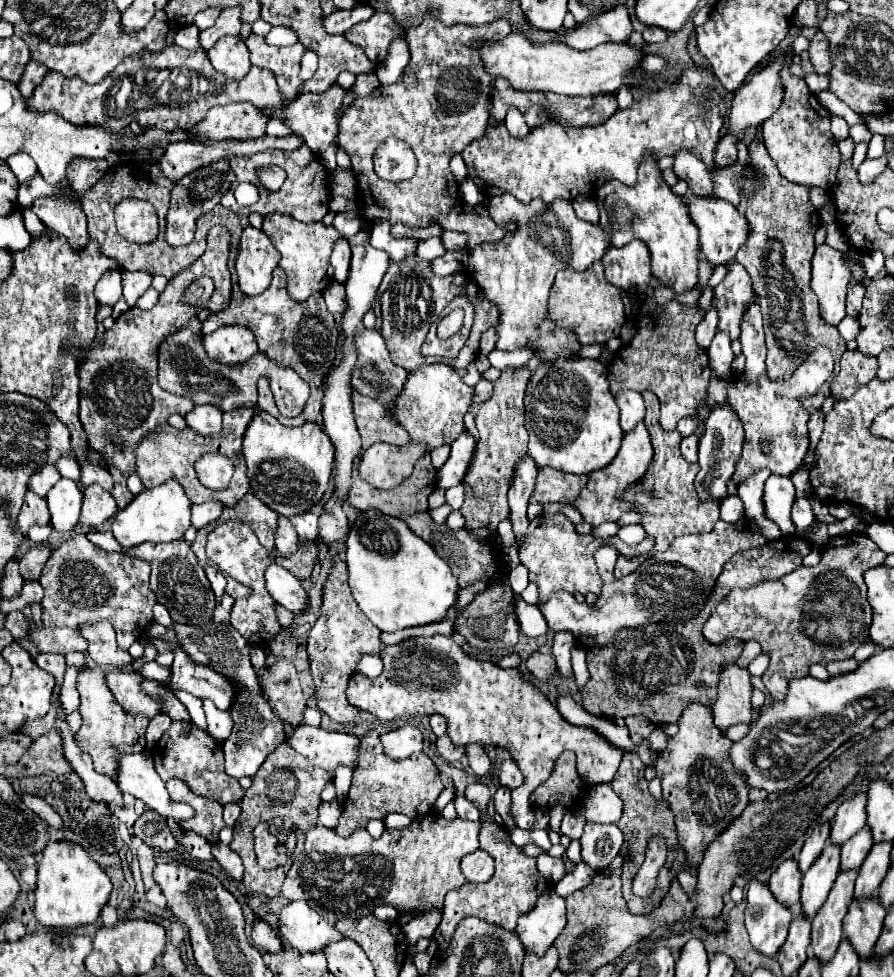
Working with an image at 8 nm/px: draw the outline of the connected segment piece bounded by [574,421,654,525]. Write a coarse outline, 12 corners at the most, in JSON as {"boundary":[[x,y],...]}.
{"boundary":[[648,429],[624,433],[608,467],[590,473],[574,507],[590,525],[616,521],[632,505],[626,487],[652,461]]}

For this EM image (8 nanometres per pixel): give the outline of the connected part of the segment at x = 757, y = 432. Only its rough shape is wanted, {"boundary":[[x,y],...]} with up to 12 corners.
{"boundary":[[816,347],[784,382],[712,373],[704,405],[744,425],[736,481],[790,476],[810,443],[798,397],[832,377]]}

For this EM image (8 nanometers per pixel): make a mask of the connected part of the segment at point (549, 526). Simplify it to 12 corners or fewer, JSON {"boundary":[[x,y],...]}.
{"boundary":[[562,513],[532,519],[520,563],[540,601],[558,589],[600,595],[592,555],[602,545],[578,535]]}

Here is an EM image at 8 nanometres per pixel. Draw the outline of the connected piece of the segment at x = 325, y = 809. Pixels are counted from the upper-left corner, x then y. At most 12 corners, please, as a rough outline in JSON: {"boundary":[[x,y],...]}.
{"boundary":[[338,799],[320,803],[320,825],[334,829],[342,805]]}

